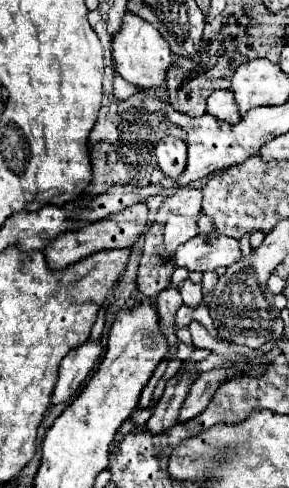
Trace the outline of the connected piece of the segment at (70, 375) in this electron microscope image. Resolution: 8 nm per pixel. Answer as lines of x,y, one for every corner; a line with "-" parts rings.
87,342
73,350
59,366
59,376
55,390
51,394
53,404
61,404
69,400
83,384
83,380
89,376
89,372
95,366
95,360
101,354
101,344
99,342

